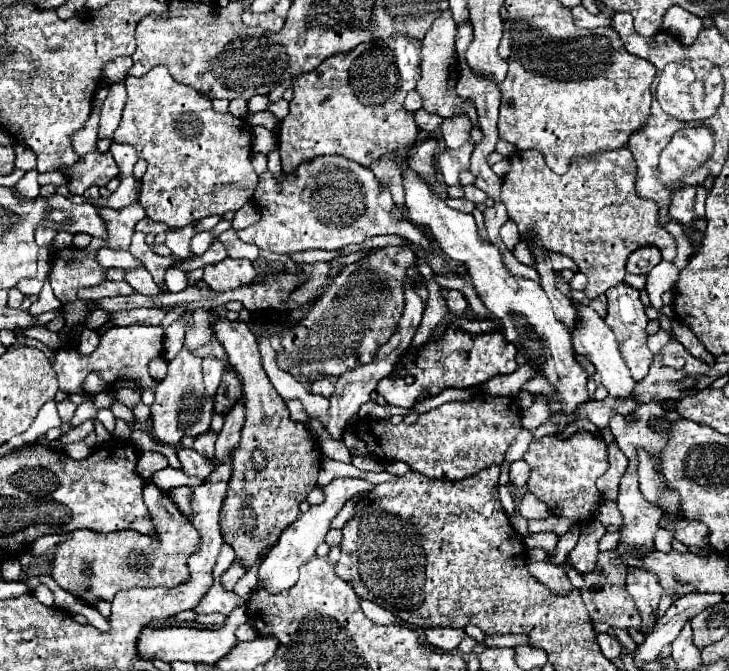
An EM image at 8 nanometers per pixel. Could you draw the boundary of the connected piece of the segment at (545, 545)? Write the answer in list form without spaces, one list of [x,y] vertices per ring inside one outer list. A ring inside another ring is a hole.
[[[545,531],[545,533],[535,533],[535,535],[527,537],[527,539],[525,539],[525,545],[527,545],[527,549],[531,549],[531,547],[541,547],[541,549],[545,549],[547,553],[553,553],[553,551],[555,551],[555,545],[557,545],[557,539],[559,539],[557,533]]]

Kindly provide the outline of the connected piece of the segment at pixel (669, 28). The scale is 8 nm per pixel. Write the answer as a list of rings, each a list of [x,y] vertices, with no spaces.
[[[673,7],[665,13],[663,29],[669,35],[673,35],[681,45],[689,47],[689,45],[693,45],[699,31],[703,29],[703,21],[699,17],[695,17],[693,13],[681,9],[681,7]]]

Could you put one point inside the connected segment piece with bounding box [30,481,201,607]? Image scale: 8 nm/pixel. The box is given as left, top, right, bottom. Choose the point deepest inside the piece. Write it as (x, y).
(119, 561)

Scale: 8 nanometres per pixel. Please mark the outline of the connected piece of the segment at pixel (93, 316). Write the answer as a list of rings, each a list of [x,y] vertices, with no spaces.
[[[91,311],[89,317],[87,317],[87,321],[85,321],[85,327],[97,331],[97,329],[101,329],[107,321],[109,321],[109,313],[105,313],[105,311]]]

